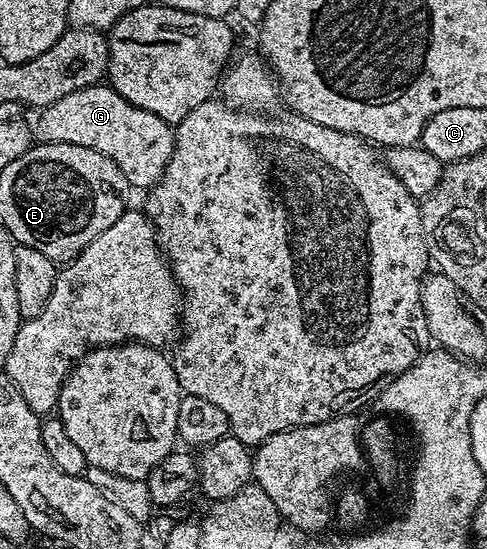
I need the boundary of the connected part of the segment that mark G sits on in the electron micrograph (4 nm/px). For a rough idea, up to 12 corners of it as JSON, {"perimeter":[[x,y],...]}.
{"perimeter":[[99,82],[41,109],[37,143],[95,148],[131,189],[174,153],[172,125]]}

